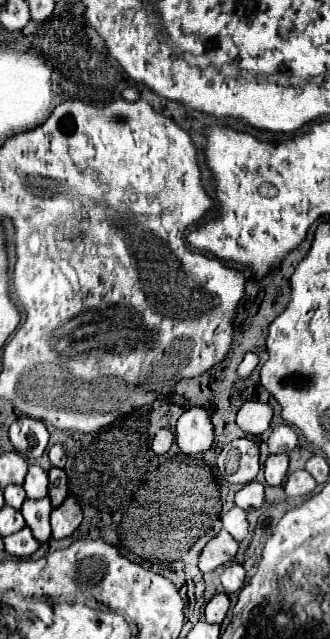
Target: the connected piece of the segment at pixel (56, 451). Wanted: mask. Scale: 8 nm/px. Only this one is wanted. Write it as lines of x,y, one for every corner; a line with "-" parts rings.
53,444
49,448
49,460
53,466
57,468
63,468
65,466
65,448
61,444

